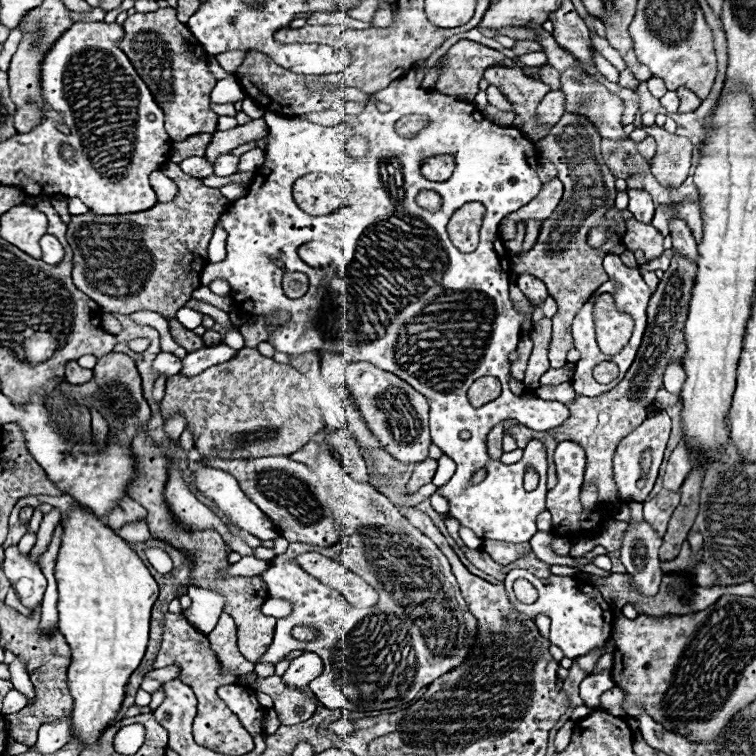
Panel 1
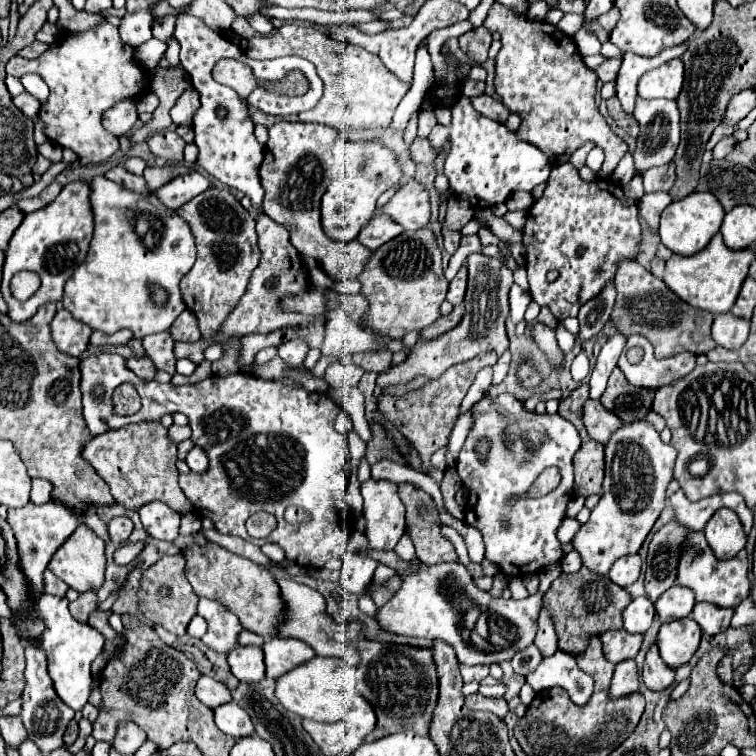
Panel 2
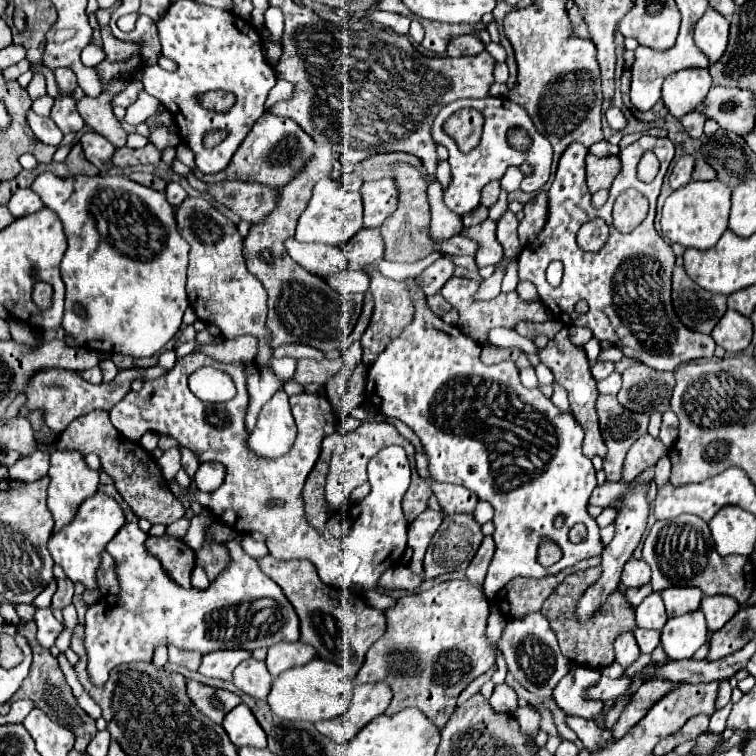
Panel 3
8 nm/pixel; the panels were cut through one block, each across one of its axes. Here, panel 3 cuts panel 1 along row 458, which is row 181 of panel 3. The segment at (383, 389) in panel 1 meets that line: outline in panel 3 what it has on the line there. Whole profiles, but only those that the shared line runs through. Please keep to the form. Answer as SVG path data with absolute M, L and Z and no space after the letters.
M396 164L394 172L396 172L396 184L398 184L398 190L400 190L400 206L382 224L382 238L384 238L384 244L386 244L384 260L418 262L432 252L440 252L442 256L474 256L478 246L464 236L452 236L452 238L442 240L442 242L434 242L430 238L430 204L428 204L426 182L424 182L422 174L408 164Z

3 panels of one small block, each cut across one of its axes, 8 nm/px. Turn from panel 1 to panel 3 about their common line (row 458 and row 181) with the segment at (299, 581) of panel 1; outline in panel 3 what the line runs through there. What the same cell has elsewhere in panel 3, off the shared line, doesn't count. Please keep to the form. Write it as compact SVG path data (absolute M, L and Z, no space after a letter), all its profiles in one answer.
M322 178L312 192L312 200L298 220L298 242L322 242L330 246L342 246L362 228L362 196L360 192L348 192L332 178Z

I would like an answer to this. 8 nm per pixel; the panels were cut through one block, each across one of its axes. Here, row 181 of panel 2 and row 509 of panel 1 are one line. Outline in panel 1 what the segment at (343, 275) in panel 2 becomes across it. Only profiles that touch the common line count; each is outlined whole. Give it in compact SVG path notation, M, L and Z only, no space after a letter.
M290 456L242 458L242 460L204 457L203 461L208 466L218 466L220 470L234 474L242 492L274 522L274 526L288 542L332 546L338 540L338 530L334 526L332 512L326 504L328 492L318 482L316 474L302 462L296 462Z

